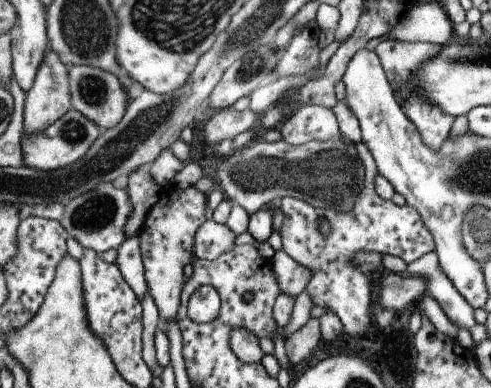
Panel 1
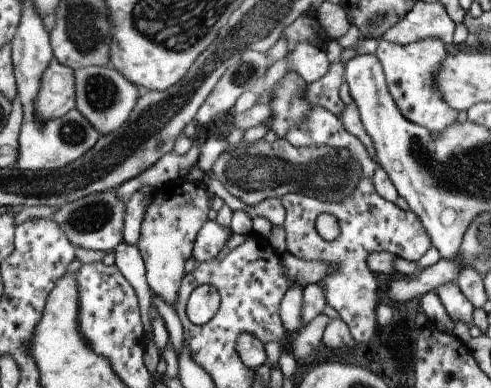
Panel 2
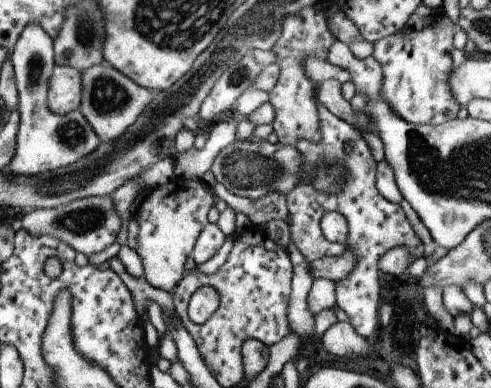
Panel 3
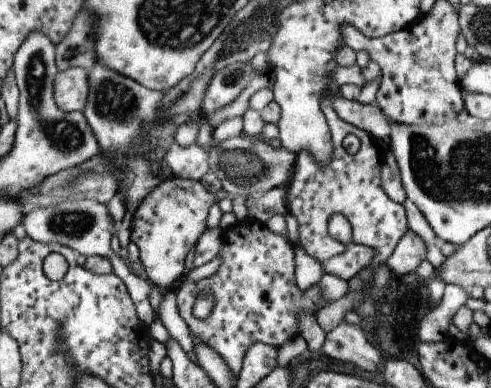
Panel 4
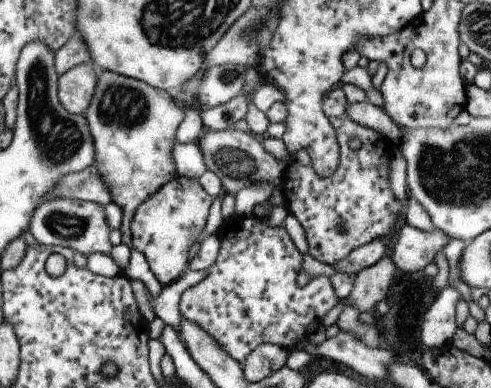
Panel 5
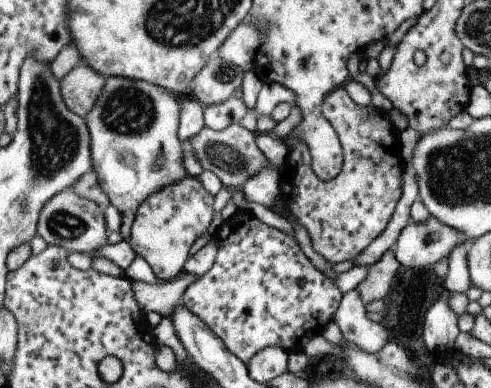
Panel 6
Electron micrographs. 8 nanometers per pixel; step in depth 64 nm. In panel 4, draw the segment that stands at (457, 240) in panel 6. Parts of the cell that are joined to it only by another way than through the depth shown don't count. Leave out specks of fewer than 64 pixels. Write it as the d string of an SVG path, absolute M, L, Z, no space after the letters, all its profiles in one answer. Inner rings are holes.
M407 232L395 246L391 258L385 260L385 264L391 268L393 274L407 274L415 272L415 268L427 260L427 246L423 238L419 238L415 232Z

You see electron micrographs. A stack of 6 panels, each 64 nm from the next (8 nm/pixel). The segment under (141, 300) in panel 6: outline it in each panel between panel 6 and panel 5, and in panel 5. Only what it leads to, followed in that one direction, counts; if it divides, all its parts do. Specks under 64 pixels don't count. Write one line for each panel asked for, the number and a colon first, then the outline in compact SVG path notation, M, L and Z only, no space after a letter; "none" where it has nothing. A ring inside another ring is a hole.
5: M185 270L185 274L181 278L177 278L175 282L171 282L169 286L163 286L157 298L149 296L149 306L155 314L155 318L161 318L165 324L173 326L179 334L179 324L181 324L181 310L179 310L179 302L181 302L181 294L195 286L199 280L203 280L207 276L207 272L193 272L193 270Z

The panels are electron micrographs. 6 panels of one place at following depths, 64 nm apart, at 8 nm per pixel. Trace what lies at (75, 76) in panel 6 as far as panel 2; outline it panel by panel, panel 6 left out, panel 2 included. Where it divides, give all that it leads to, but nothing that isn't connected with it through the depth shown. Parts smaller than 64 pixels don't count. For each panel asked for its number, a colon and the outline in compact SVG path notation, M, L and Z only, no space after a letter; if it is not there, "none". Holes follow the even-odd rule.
2: M55 58L49 62L43 78L41 96L37 100L37 120L49 122L63 118L77 106L75 70L63 66Z
3: M55 66L47 84L47 106L65 116L81 108L83 86L81 86L81 72L75 68L61 68Z
4: M85 68L57 70L53 86L55 102L63 112L73 114L85 110L89 100L89 72Z
5: M91 62L75 66L59 76L59 102L77 116L83 116L91 106L97 90L97 70Z

